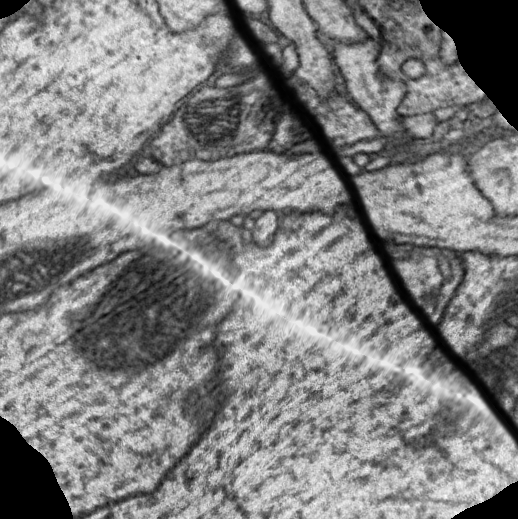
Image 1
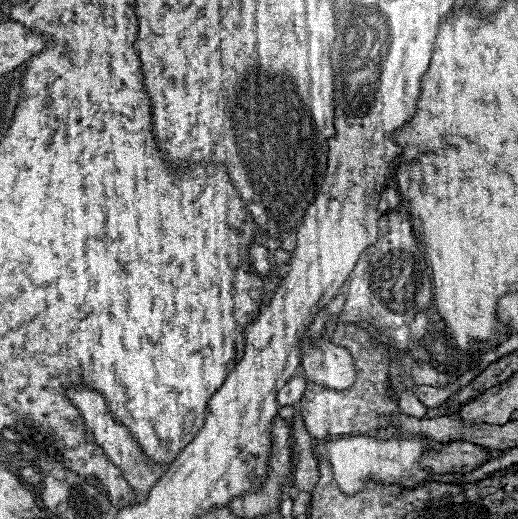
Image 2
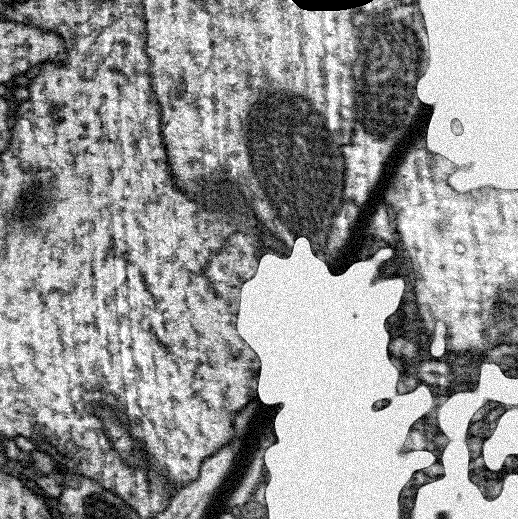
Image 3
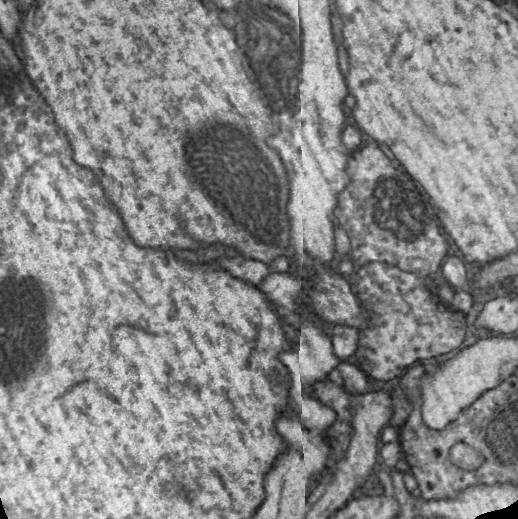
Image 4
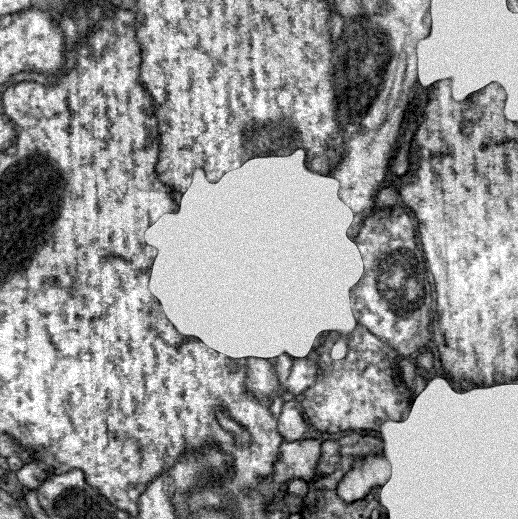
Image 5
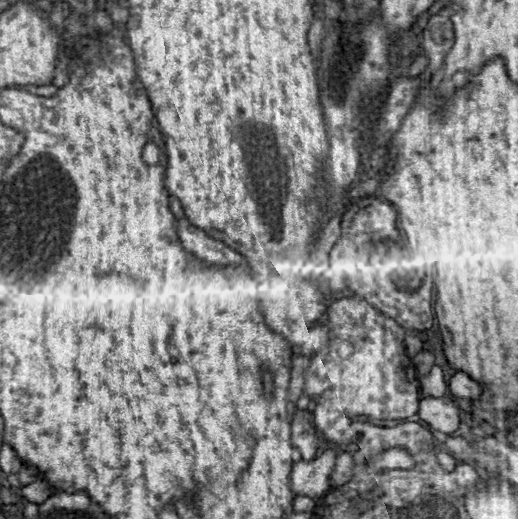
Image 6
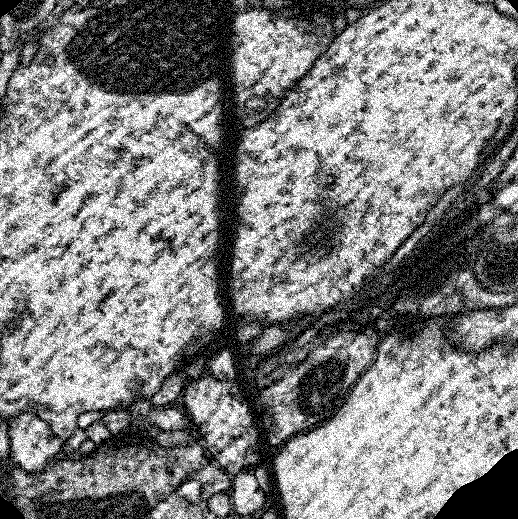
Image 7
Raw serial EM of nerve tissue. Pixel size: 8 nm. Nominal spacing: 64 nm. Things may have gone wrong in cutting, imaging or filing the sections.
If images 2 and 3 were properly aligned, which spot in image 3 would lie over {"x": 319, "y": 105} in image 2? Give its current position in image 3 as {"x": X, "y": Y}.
{"x": 339, "y": 115}

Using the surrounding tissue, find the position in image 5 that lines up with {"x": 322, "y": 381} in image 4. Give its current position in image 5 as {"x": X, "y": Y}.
{"x": 260, "y": 409}

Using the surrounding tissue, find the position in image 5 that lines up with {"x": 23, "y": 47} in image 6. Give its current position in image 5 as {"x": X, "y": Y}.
{"x": 38, "y": 40}

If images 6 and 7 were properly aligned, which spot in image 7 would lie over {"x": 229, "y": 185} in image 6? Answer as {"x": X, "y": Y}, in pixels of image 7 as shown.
{"x": 276, "y": 207}

